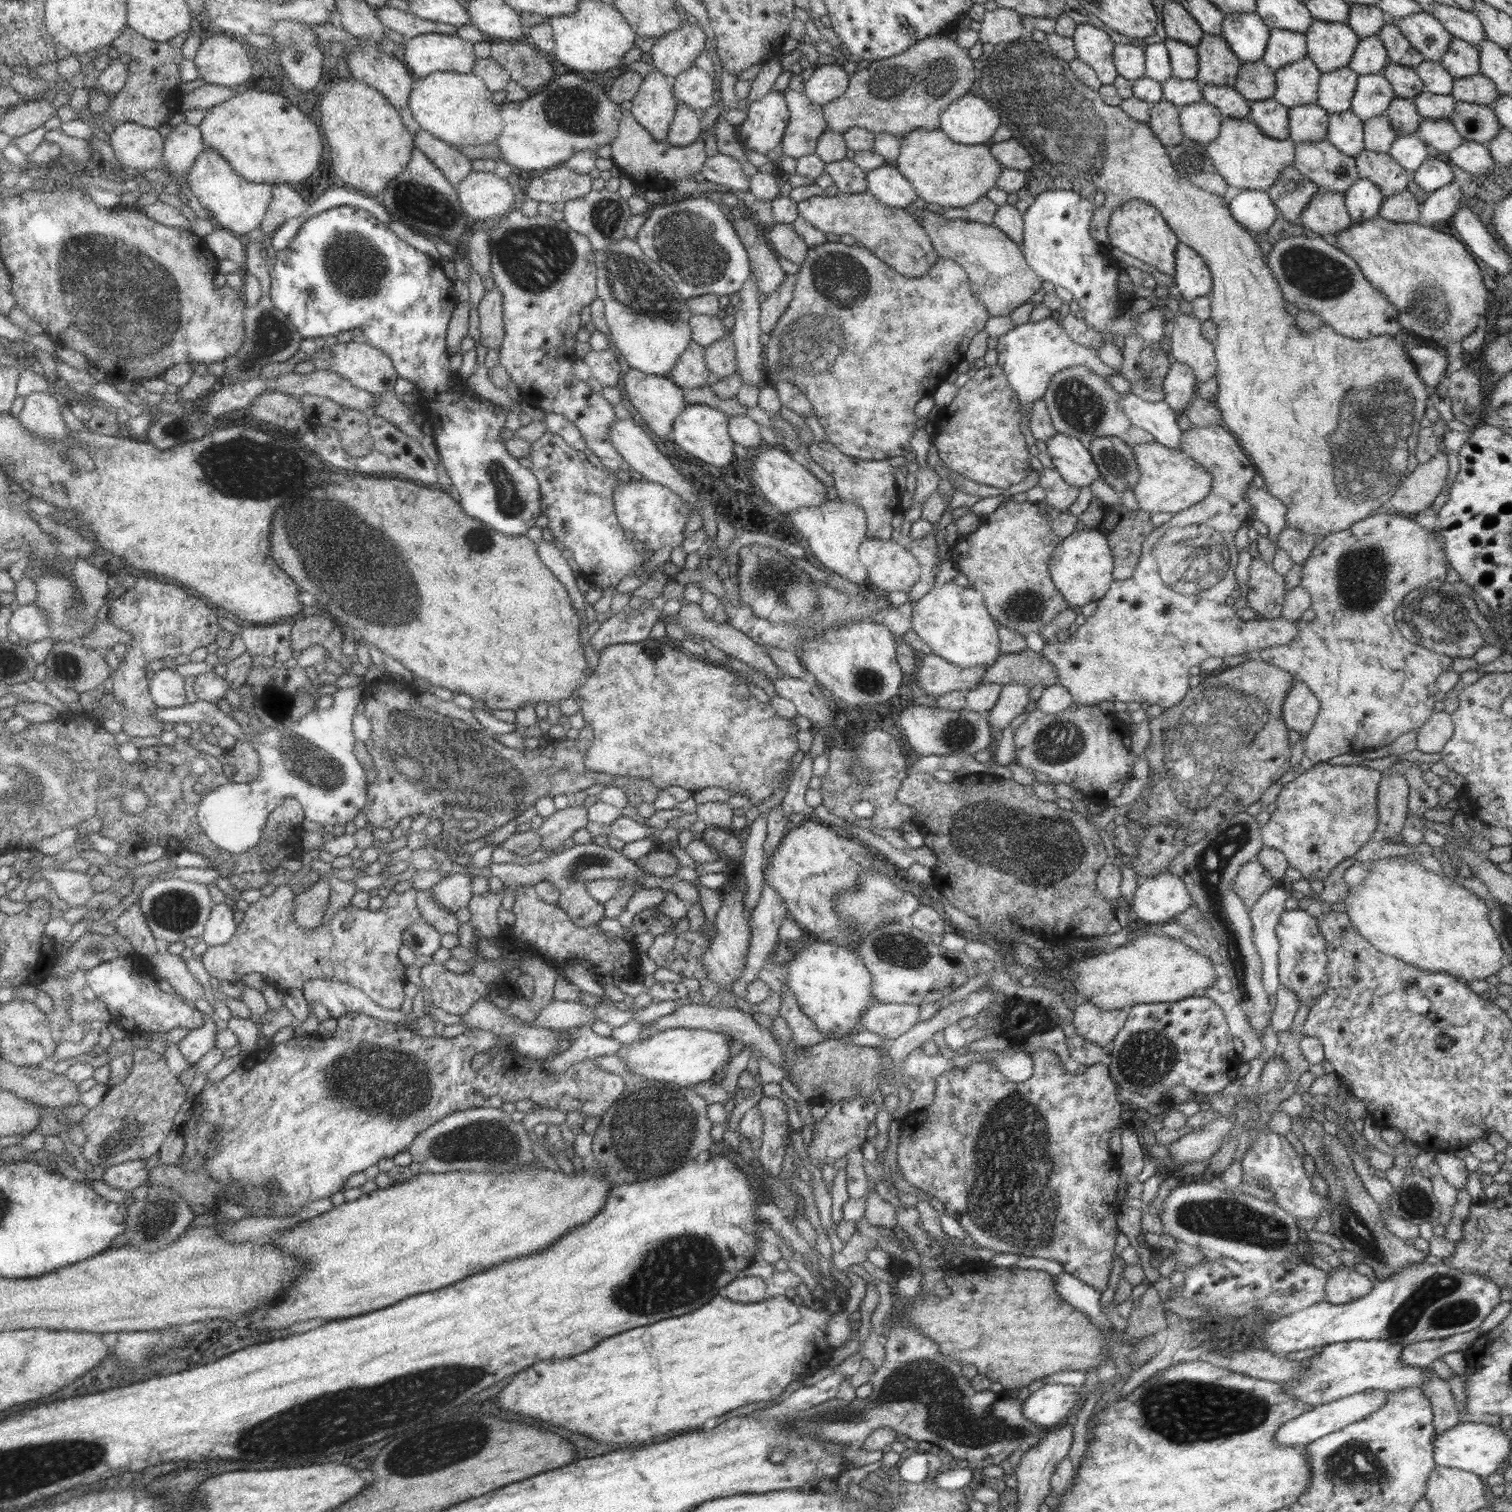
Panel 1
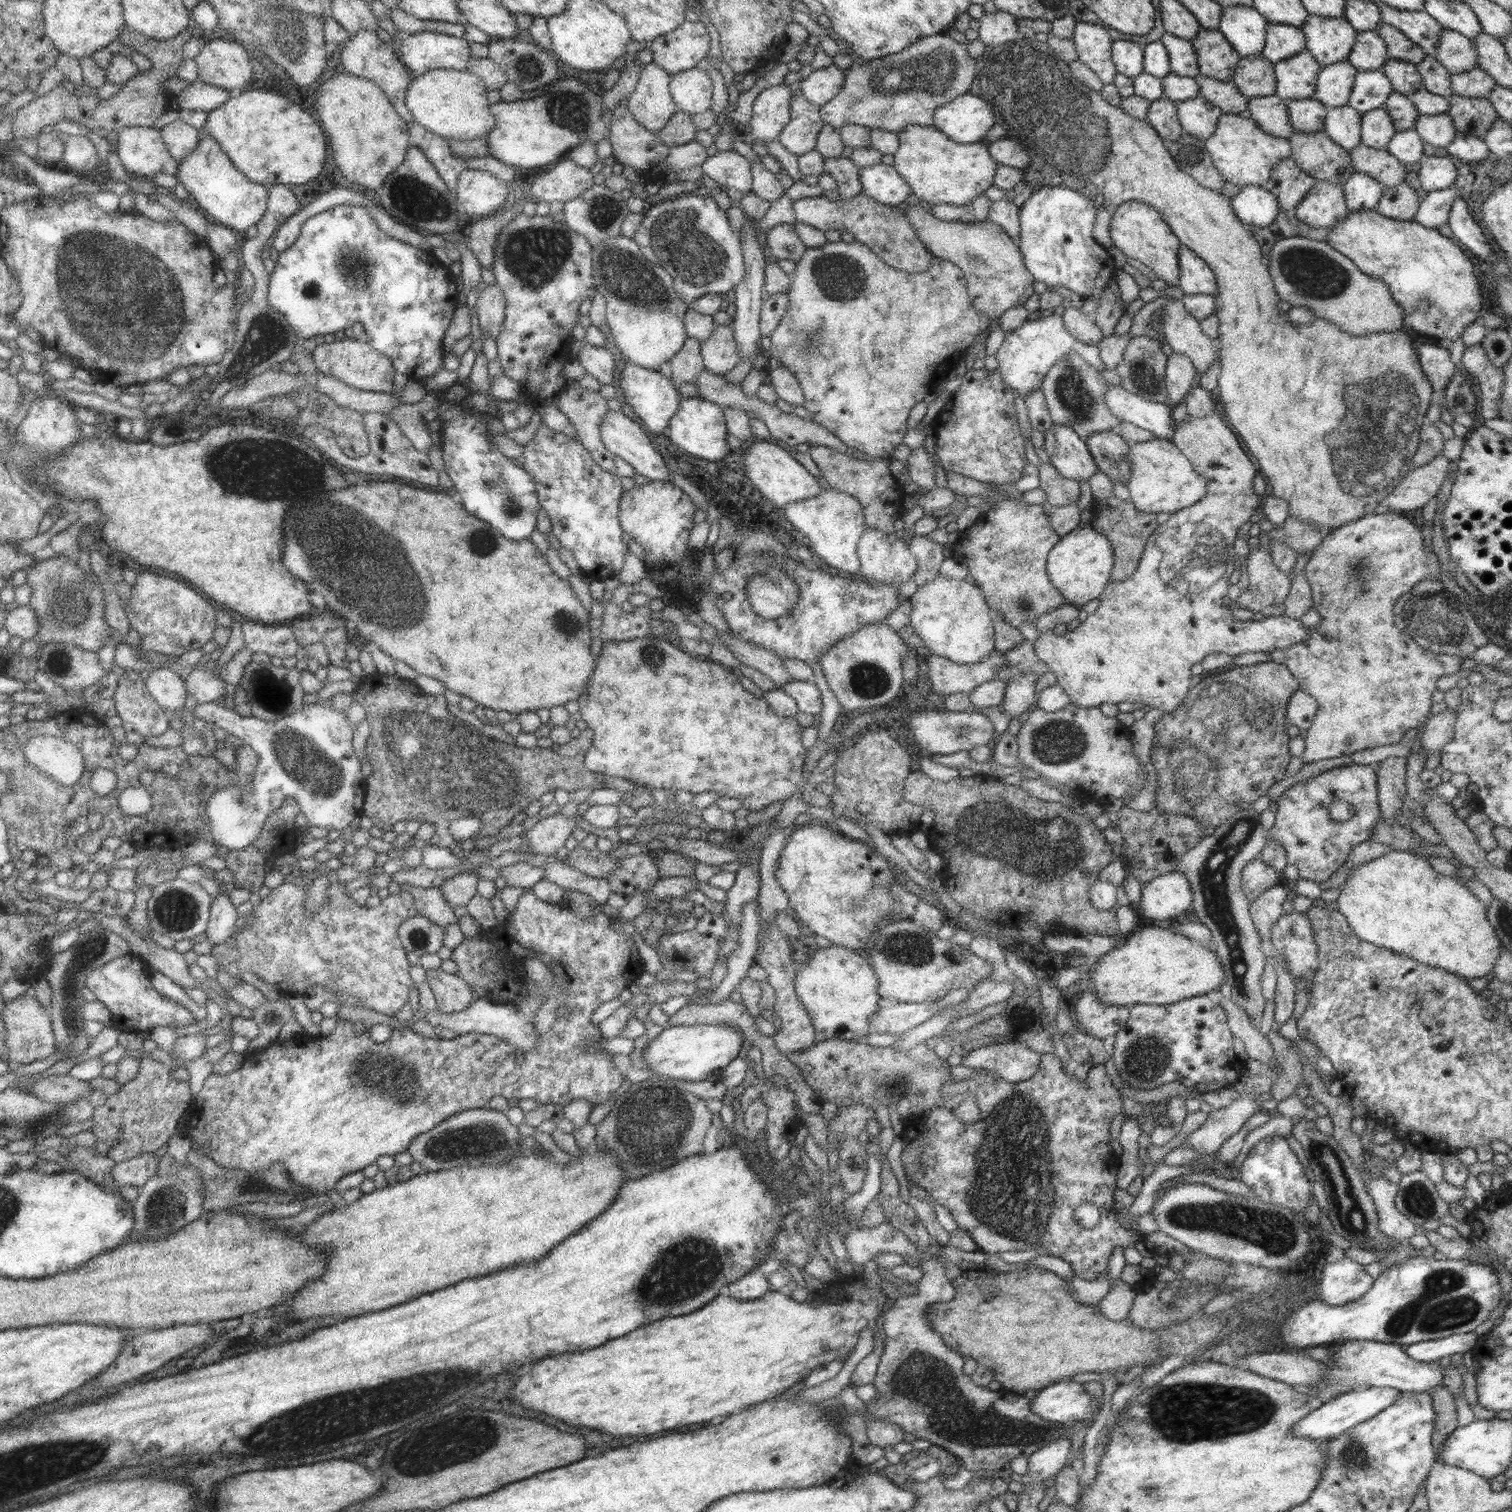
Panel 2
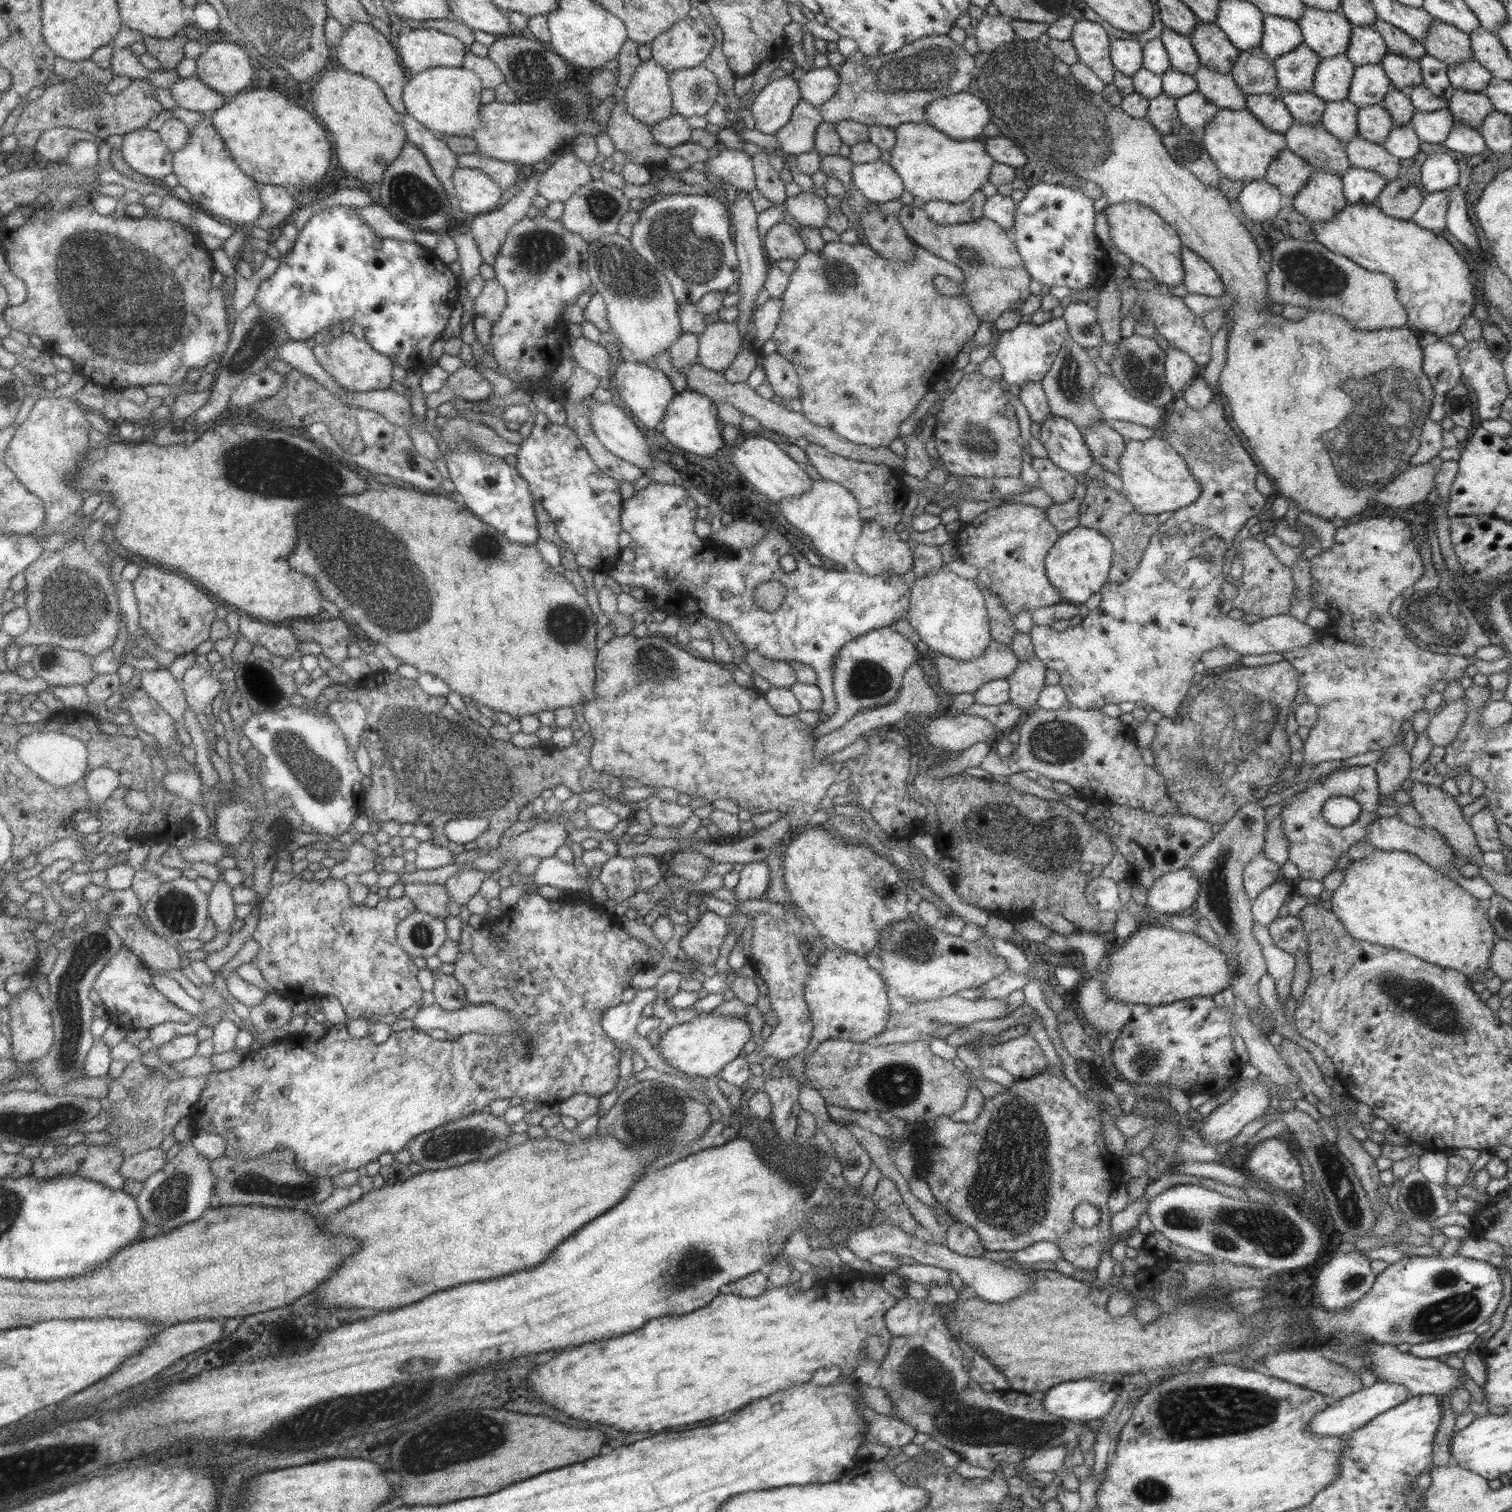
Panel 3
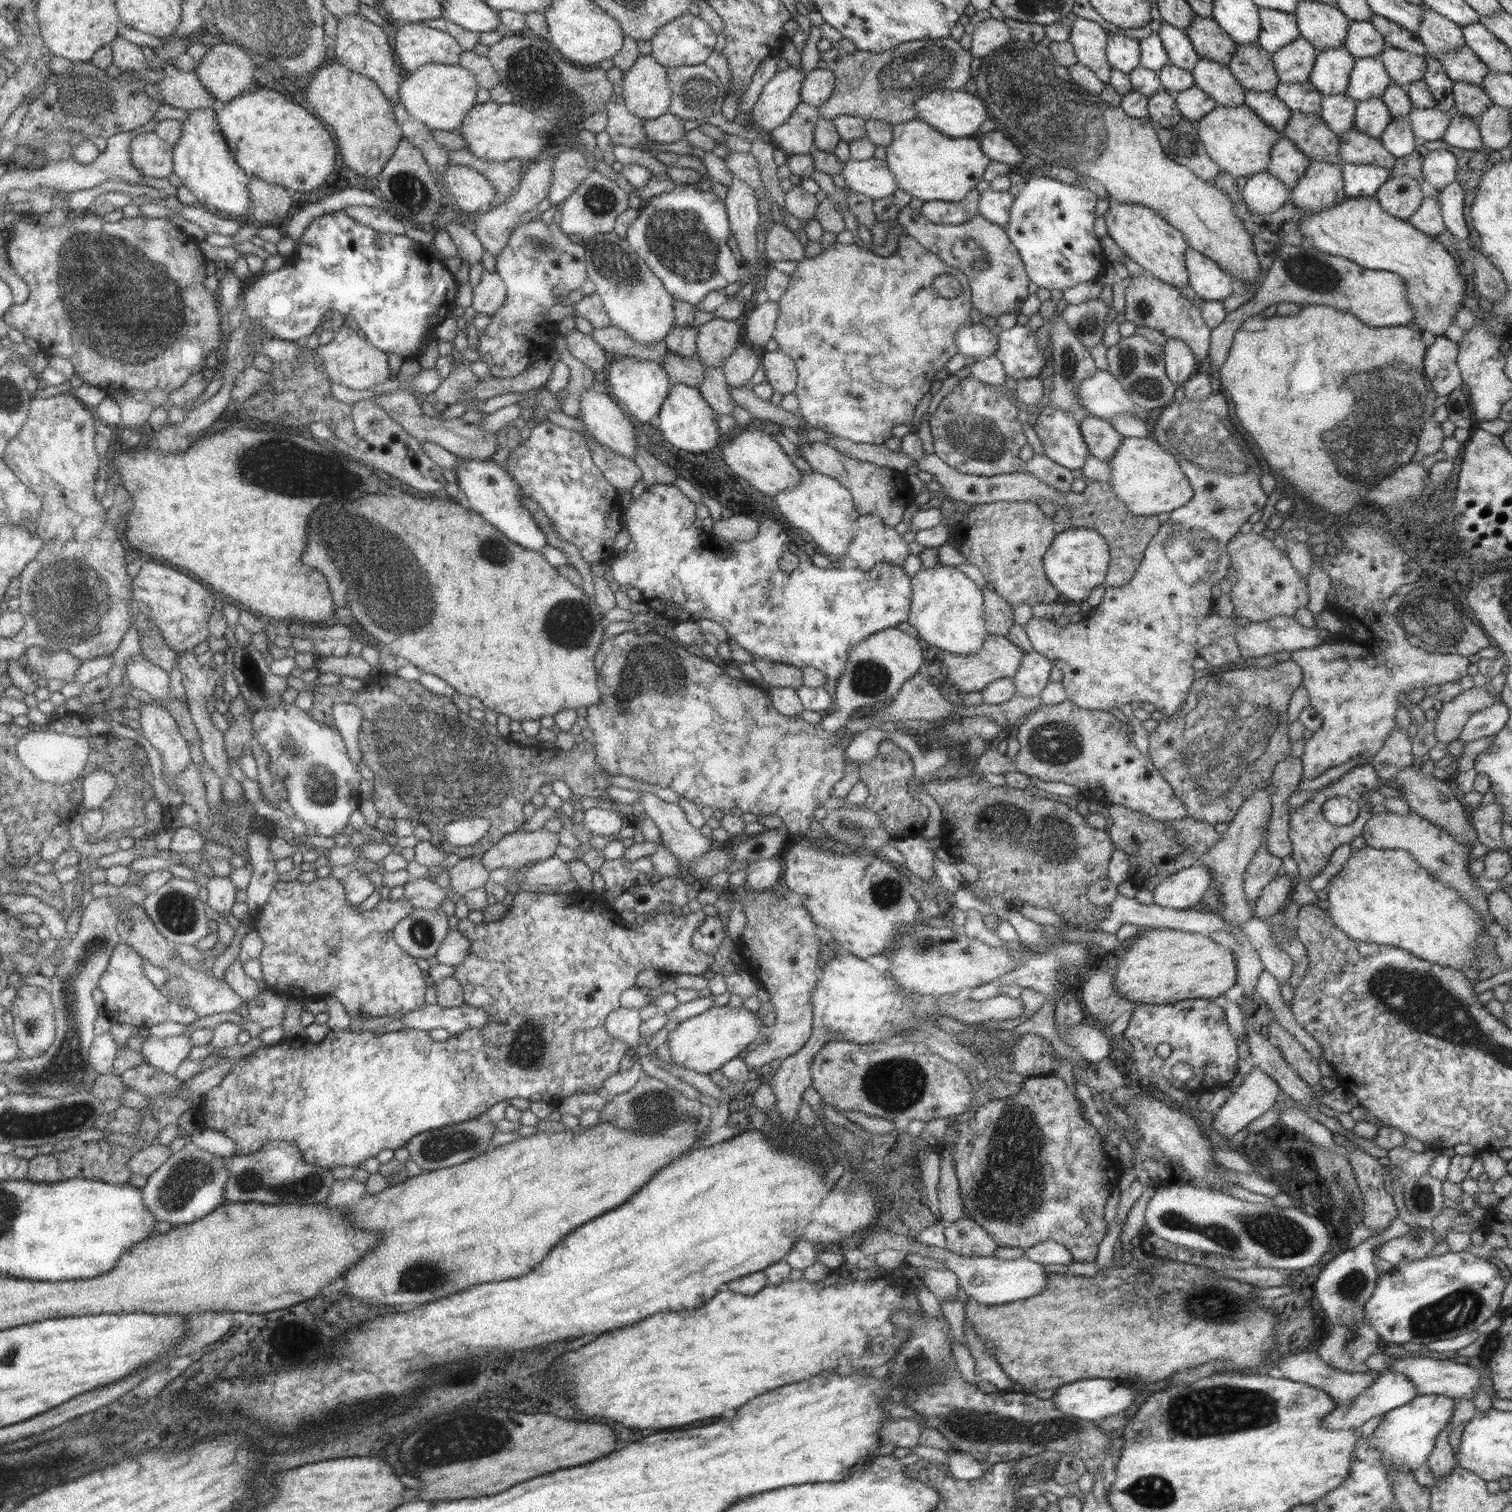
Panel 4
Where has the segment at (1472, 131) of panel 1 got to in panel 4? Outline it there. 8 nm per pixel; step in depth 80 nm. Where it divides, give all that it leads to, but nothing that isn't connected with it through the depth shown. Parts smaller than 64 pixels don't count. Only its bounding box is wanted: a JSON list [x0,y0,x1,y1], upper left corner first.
[1452,82,1492,119]

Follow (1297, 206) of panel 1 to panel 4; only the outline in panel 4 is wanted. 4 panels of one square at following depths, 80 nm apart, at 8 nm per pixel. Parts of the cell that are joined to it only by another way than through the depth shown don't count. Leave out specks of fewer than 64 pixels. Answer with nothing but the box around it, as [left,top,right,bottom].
[1265,132,1309,190]

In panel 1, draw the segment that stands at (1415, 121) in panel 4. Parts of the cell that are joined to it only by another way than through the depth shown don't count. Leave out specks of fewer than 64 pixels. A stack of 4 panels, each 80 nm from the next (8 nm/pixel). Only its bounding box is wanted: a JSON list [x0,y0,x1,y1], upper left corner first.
[1415,118,1463,152]

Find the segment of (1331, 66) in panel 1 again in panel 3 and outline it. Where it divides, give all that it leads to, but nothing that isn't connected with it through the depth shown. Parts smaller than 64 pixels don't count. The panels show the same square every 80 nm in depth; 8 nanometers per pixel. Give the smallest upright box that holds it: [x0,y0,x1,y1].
[1296,6,1352,59]

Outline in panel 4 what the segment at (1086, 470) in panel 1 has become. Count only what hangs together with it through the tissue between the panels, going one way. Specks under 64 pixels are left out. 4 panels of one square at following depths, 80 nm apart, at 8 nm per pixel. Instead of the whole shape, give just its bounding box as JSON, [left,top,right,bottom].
[1033,404,1088,470]

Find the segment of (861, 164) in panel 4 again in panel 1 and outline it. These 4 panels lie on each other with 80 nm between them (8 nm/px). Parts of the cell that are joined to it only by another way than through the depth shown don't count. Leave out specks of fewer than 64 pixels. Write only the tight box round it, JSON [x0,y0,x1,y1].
[865,166,918,208]

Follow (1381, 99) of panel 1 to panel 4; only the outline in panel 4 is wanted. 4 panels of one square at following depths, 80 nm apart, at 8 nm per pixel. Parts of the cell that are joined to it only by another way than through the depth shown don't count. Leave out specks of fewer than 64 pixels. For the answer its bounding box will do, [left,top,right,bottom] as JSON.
[1344,57,1390,101]

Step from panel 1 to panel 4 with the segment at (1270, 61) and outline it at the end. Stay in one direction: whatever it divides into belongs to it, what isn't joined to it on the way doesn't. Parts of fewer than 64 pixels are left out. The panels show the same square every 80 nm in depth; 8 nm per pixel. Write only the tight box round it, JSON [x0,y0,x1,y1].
[1258,9,1300,55]

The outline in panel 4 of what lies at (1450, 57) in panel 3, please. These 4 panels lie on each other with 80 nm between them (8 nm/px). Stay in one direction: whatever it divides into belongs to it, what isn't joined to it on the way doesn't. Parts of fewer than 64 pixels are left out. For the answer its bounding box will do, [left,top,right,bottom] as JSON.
[1416,4,1464,54]

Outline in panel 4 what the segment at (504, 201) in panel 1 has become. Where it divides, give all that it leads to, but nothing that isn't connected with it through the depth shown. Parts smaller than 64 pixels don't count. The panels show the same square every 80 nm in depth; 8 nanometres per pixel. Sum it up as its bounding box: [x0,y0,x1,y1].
[443,165,496,214]

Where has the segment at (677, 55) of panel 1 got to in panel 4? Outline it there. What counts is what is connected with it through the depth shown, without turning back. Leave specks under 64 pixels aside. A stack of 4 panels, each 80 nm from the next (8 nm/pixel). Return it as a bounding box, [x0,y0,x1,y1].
[649,13,716,68]

